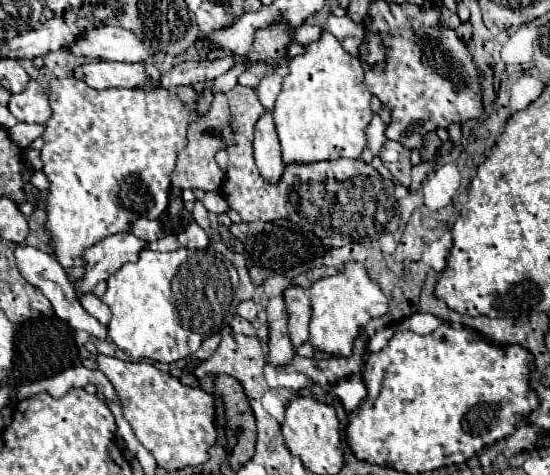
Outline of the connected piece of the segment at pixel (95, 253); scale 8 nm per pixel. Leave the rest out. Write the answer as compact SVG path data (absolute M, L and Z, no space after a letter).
M130 231L104 237L100 243L84 251L86 275L82 281L74 283L76 293L82 295L82 293L92 291L98 281L108 279L124 263L136 261L142 249L146 249L146 241L136 239L136 235L132 235Z

